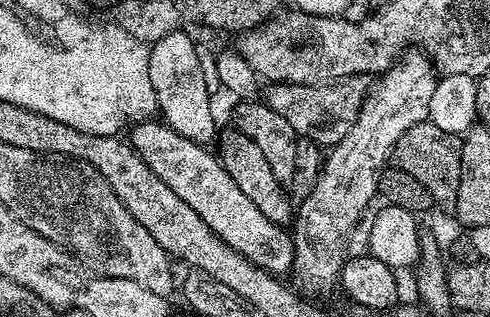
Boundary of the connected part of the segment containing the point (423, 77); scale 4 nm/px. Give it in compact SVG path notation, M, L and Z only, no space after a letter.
M412 49L401 54L400 58L392 64L392 68L383 72L371 84L368 96L364 98L364 104L356 118L356 124L350 129L350 133L346 133L342 141L331 144L329 151L332 152L323 160L316 188L313 189L312 195L305 197L301 207L299 204L298 214L294 219L296 231L294 230L292 271L295 275L297 274L295 286L301 292L313 291L318 295L322 291L321 287L330 284L333 286L335 281L339 280L340 270L344 267L345 258L349 254L348 238L351 237L352 230L359 225L360 218L363 217L364 210L368 207L368 202L378 195L380 176L386 164L391 160L394 145L398 145L398 137L402 137L406 129L428 119L430 97L434 97L437 82L438 72L431 58L423 50Z

